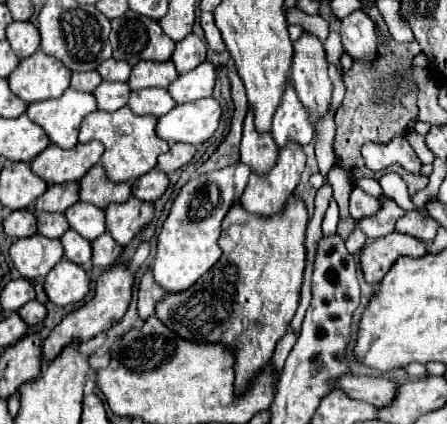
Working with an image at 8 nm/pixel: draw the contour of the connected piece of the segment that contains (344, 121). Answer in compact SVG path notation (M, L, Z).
M375 27L377 33L377 43L379 43L379 51L377 57L371 63L365 61L353 61L353 67L349 69L349 73L343 75L347 93L343 103L339 105L337 113L335 113L335 141L333 141L333 151L335 151L335 167L339 165L345 175L349 177L351 183L355 183L361 177L371 177L373 173L363 165L363 157L361 157L361 145L367 141L377 141L377 143L389 143L393 137L407 133L407 123L417 117L418 108L416 105L417 88L411 85L405 92L404 97L399 103L389 103L389 105L375 105L373 103L373 95L381 89L382 81L389 85L389 79L397 73L397 71L405 71L411 67L411 59L415 55L421 53L419 43L411 41L411 43L397 43L391 37L385 37L381 33L379 27Z

